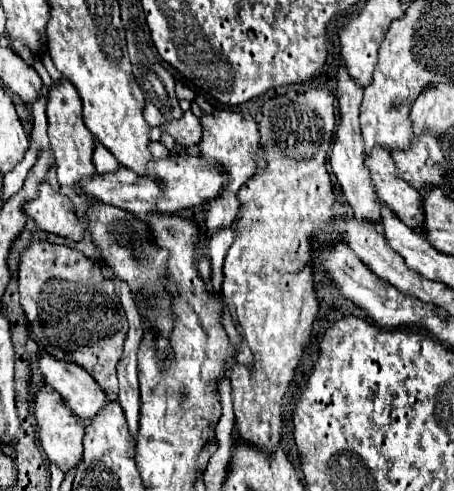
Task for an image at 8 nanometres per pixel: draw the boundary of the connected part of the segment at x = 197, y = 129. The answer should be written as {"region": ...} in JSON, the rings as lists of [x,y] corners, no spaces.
{"region":[[[191,110],[183,112],[179,120],[171,120],[167,124],[161,124],[159,128],[161,132],[173,136],[175,142],[181,146],[193,146],[197,144],[197,140],[201,140],[201,126],[199,126],[197,116]]]}

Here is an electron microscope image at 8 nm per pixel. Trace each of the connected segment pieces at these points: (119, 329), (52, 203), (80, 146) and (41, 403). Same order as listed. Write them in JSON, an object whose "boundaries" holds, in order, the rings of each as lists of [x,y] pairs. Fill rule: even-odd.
{"boundaries":[[[[31,240],[27,248],[21,252],[19,260],[19,296],[25,316],[31,324],[31,338],[51,352],[57,358],[73,360],[87,368],[87,372],[97,380],[97,384],[109,394],[117,394],[117,362],[123,354],[123,342],[127,334],[127,318],[121,308],[121,300],[115,294],[113,280],[103,278],[101,262],[85,258],[77,248],[69,248],[63,244],[53,244],[49,240]],[[115,334],[115,340],[105,340],[105,336]]],[[[49,182],[39,184],[39,196],[25,202],[25,214],[31,216],[37,226],[51,234],[61,234],[71,240],[83,238],[83,228],[73,212],[73,204],[67,196],[55,192]]],[[[61,80],[55,88],[49,90],[49,100],[47,100],[47,120],[49,120],[49,140],[51,140],[51,150],[55,156],[57,164],[57,178],[61,186],[73,188],[79,196],[87,198],[87,194],[81,190],[81,178],[91,178],[97,174],[93,166],[93,148],[95,148],[95,138],[93,134],[85,128],[83,118],[81,118],[81,98],[75,90],[75,86],[67,80]]],[[[39,386],[35,396],[33,396],[33,414],[39,426],[39,442],[41,448],[45,450],[47,458],[51,462],[55,462],[63,472],[69,468],[75,468],[77,462],[81,460],[81,452],[83,452],[83,426],[77,424],[77,416],[73,416],[73,412],[65,406],[65,402],[61,400],[61,396],[57,392],[53,392],[49,386]]]]}

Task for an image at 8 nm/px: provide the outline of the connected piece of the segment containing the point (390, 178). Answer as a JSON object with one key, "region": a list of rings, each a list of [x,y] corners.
{"region":[[[375,144],[371,154],[365,156],[365,168],[371,174],[373,186],[379,200],[383,200],[409,228],[423,226],[423,208],[421,198],[415,188],[411,188],[397,172],[389,152]]]}

